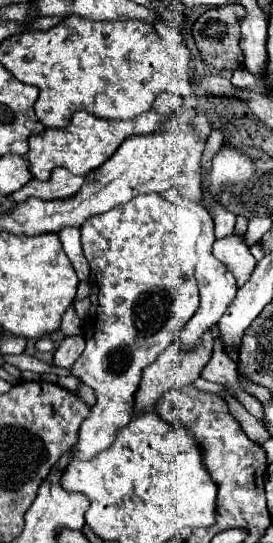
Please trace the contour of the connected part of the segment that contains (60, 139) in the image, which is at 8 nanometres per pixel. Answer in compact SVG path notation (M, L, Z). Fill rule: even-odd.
M163 91L155 101L151 111L135 117L135 119L127 119L127 121L107 121L107 119L99 119L89 115L87 111L77 111L71 117L71 123L65 129L45 129L39 135L31 135L29 137L29 153L27 153L27 161L29 161L29 171L35 179L45 181L49 179L51 171L55 167L65 167L75 175L87 175L95 169L99 169L115 151L117 147L131 135L143 135L143 133L155 133L161 131L161 119L165 119L167 115L171 115L173 111L177 111L177 107L181 105L181 97L169 91Z

